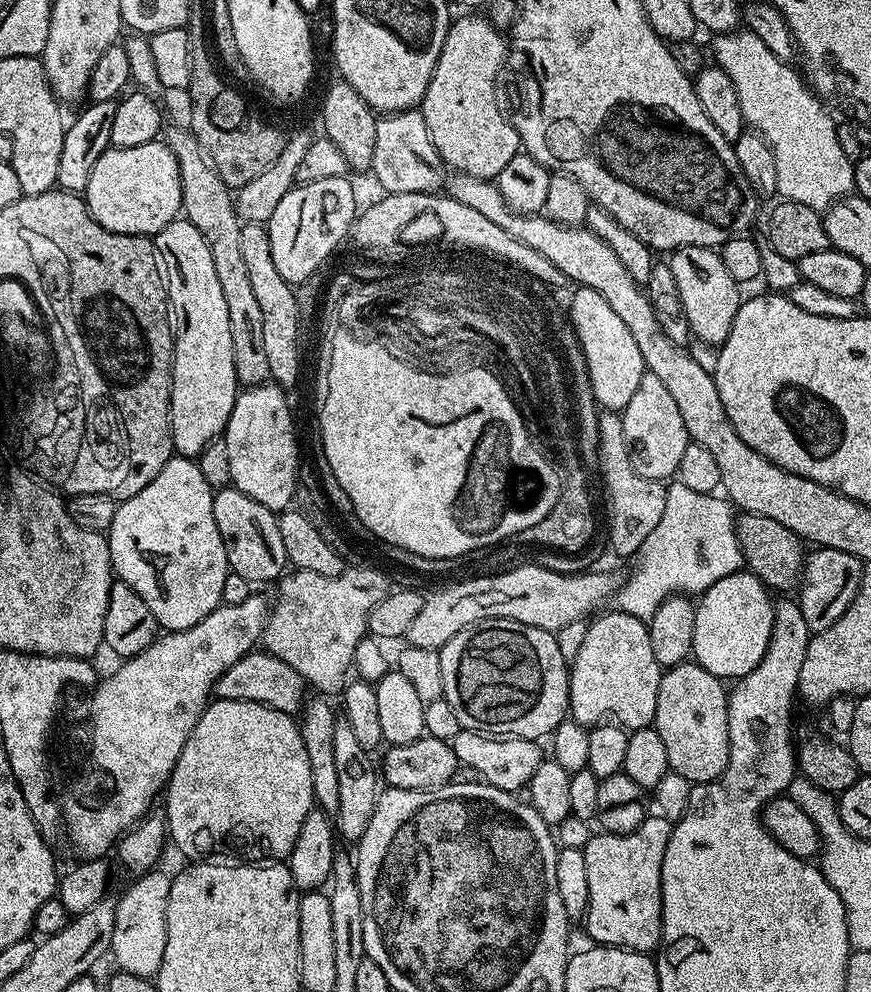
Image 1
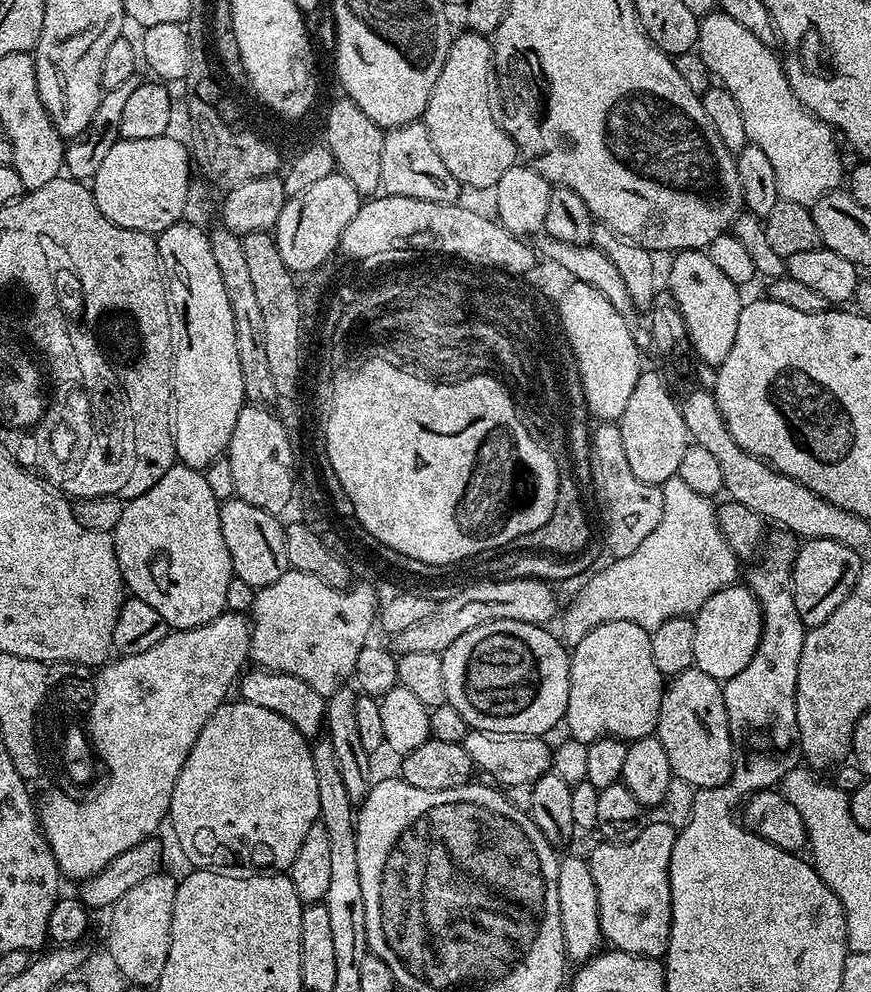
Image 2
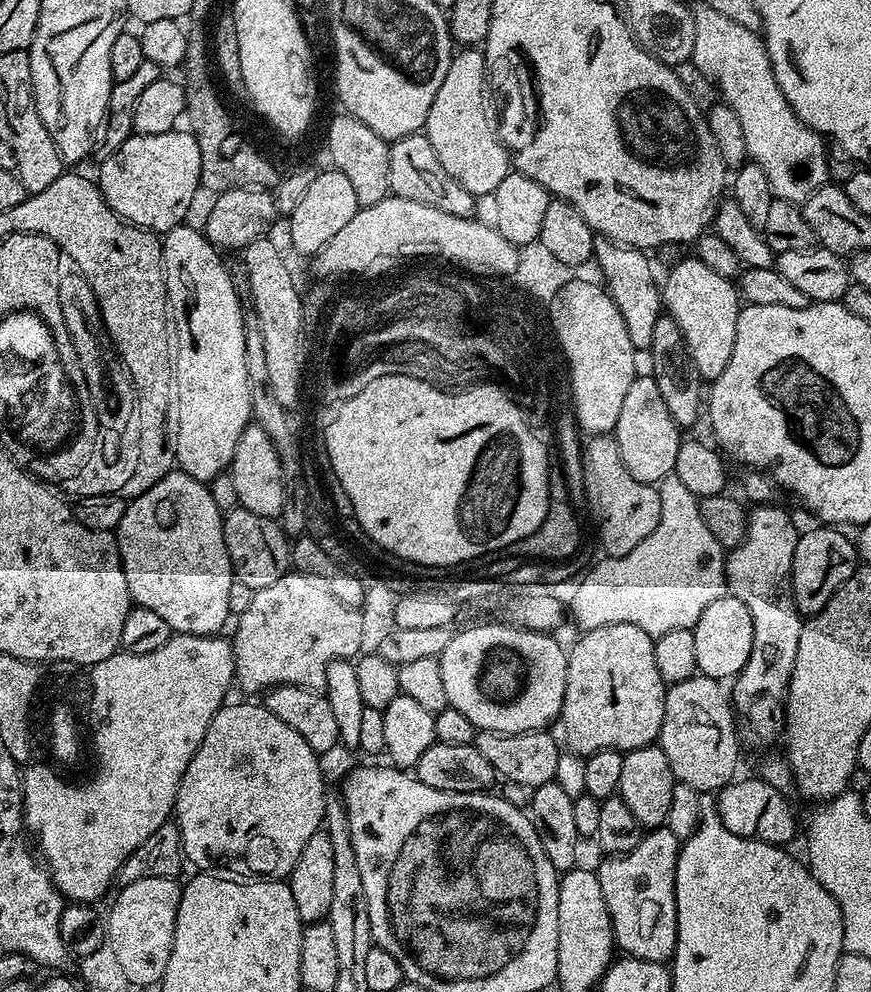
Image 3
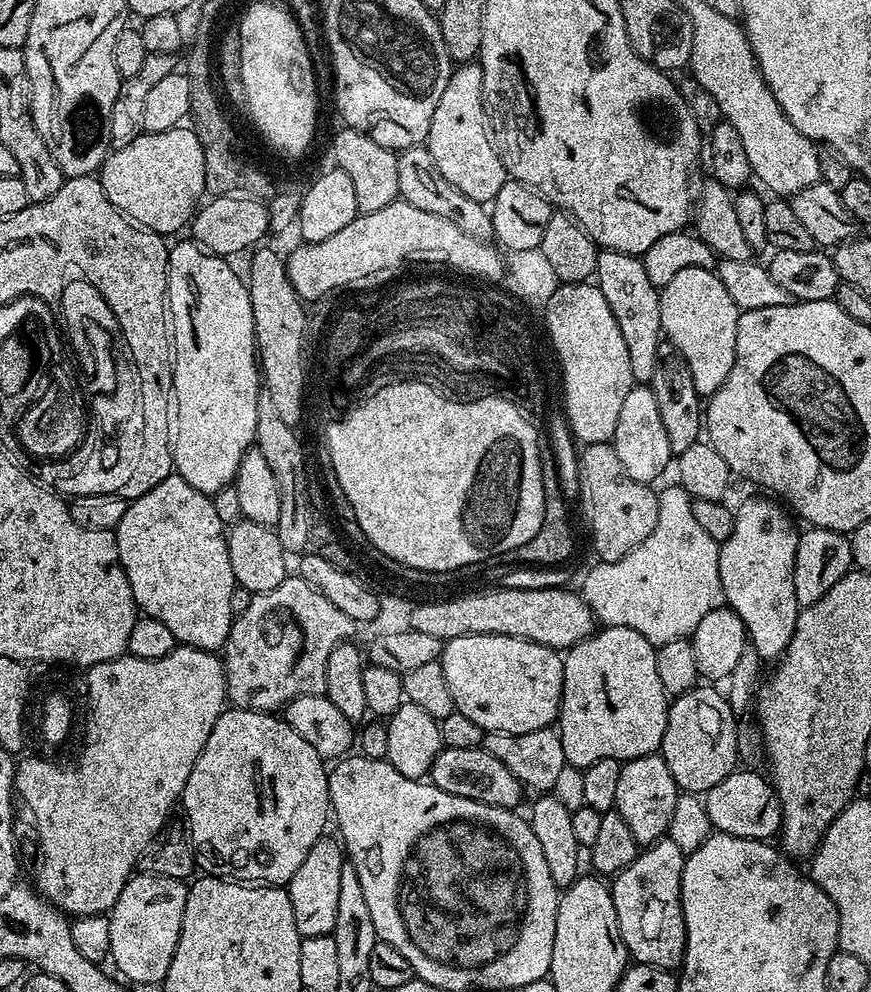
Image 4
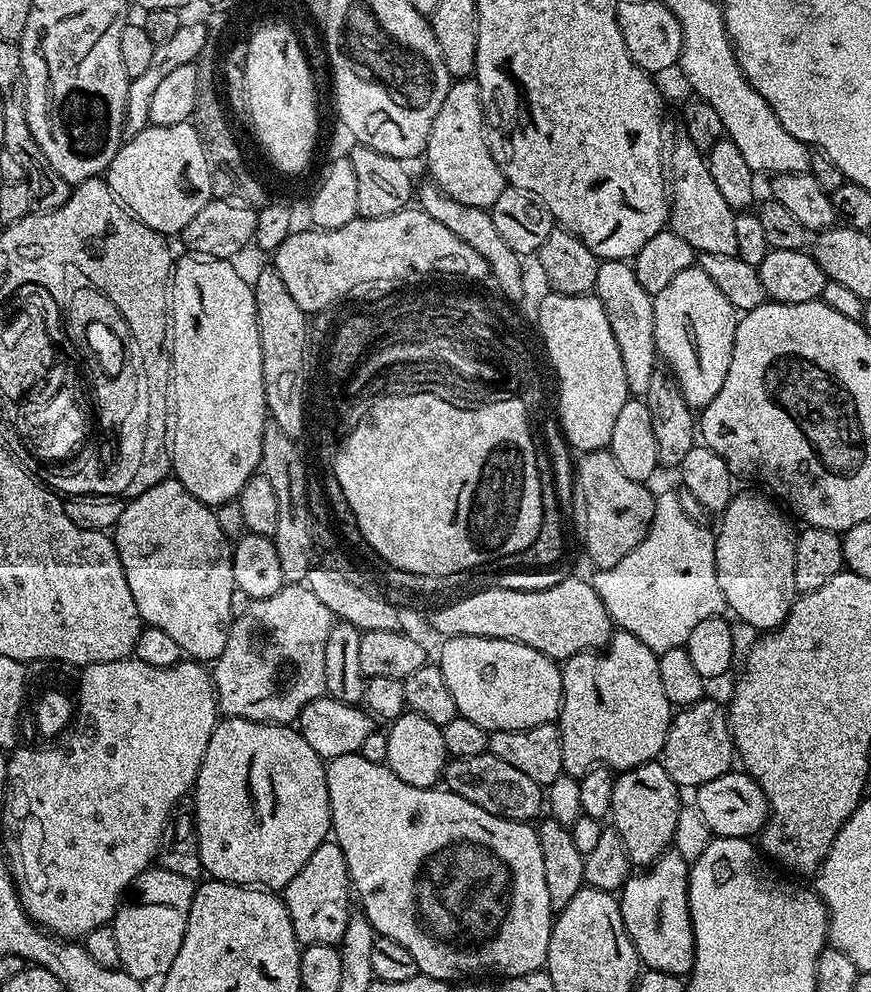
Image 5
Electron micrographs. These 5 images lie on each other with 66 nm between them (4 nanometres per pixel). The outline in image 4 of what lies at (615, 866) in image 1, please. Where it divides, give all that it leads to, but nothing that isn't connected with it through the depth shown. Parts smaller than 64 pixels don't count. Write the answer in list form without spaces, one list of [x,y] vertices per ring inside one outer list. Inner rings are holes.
[[[665,838],[647,845],[628,863],[627,868],[611,877],[610,891],[614,898],[614,914],[618,914],[618,930],[622,934],[622,942],[626,942],[629,957],[637,964],[676,970],[684,962],[686,922],[680,901],[680,887],[685,859],[686,854],[678,850],[678,845],[673,840]]]

